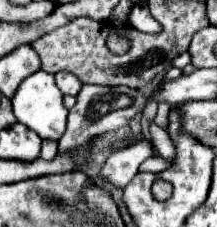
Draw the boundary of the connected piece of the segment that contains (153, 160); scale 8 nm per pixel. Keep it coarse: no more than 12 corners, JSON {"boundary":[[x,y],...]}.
{"boundary":[[150,157],[140,171],[160,173],[172,167],[172,161]]}

